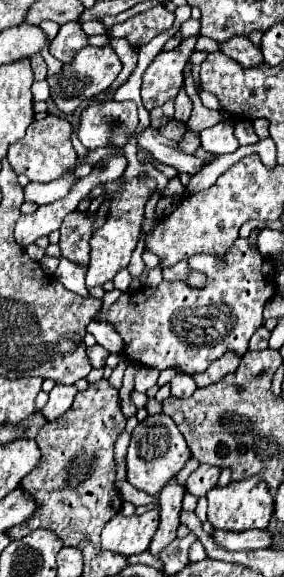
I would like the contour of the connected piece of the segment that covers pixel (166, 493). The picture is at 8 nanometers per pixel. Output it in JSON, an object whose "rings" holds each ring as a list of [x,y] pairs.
{"rings":[[[173,478],[159,494],[159,508],[161,508],[161,524],[157,534],[153,536],[153,542],[149,544],[149,552],[159,558],[161,550],[165,550],[171,540],[175,538],[175,532],[179,528],[179,512],[181,512],[181,500],[185,496],[185,490],[177,486],[177,480]]]}

